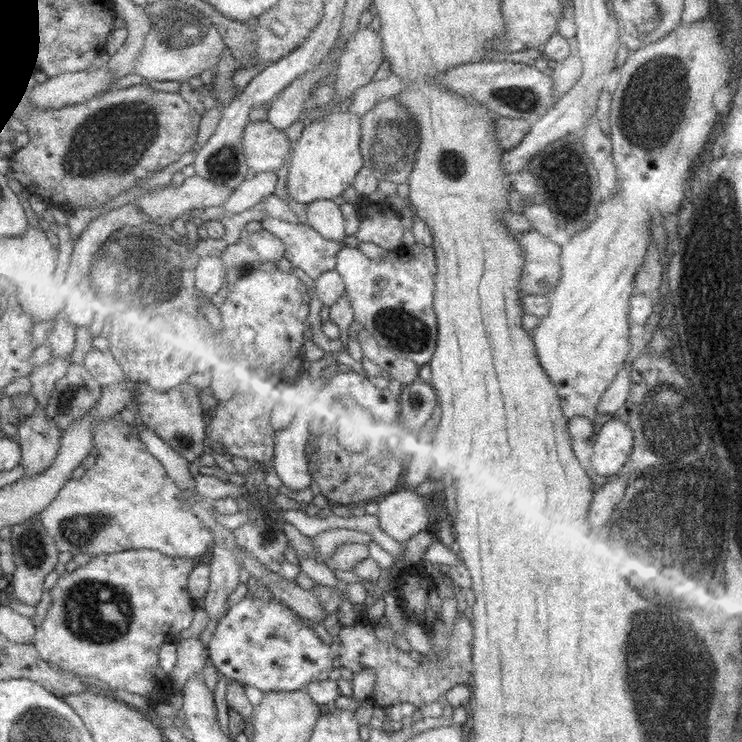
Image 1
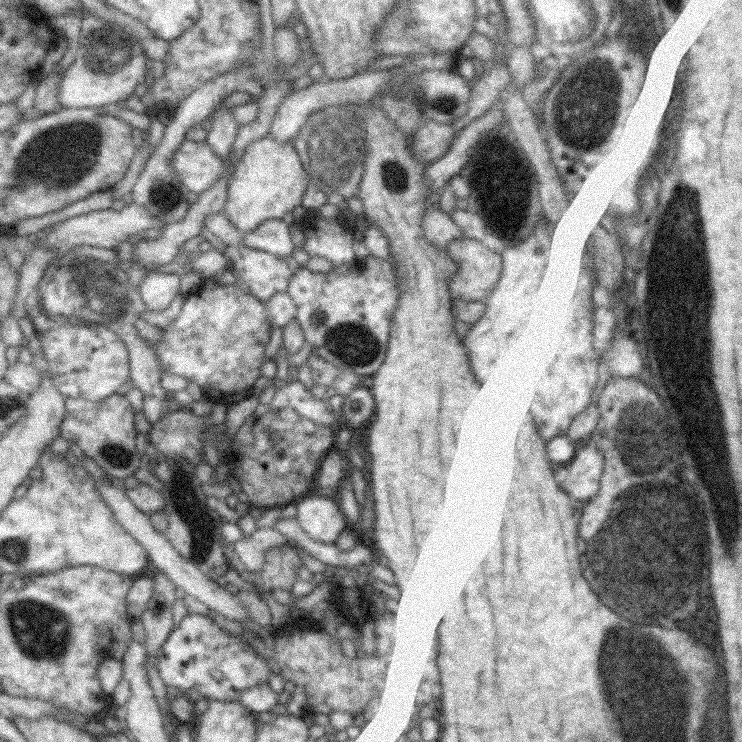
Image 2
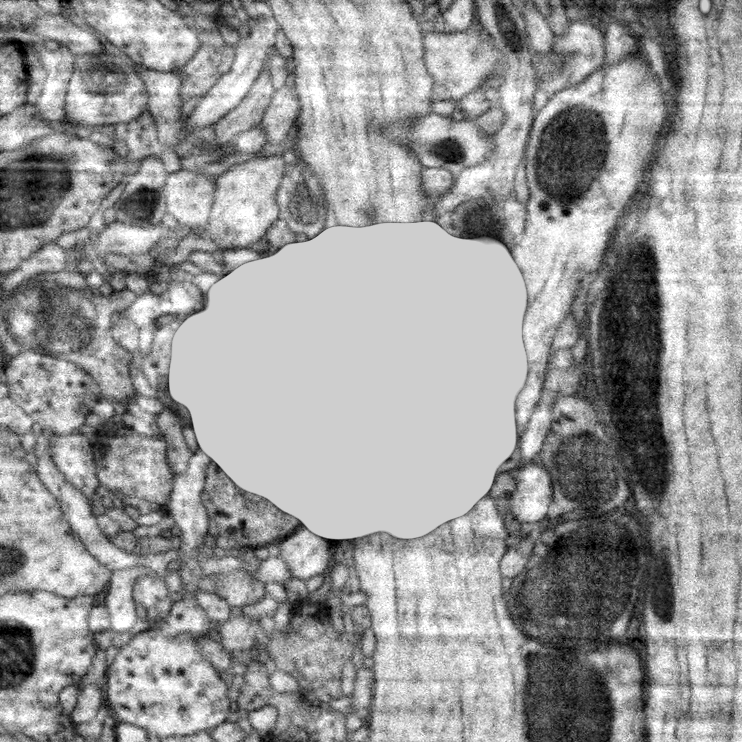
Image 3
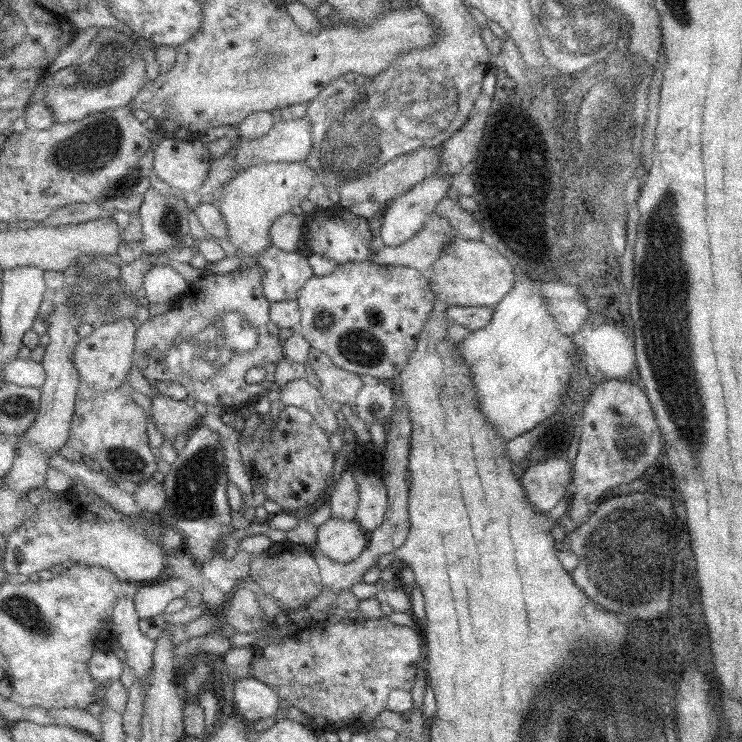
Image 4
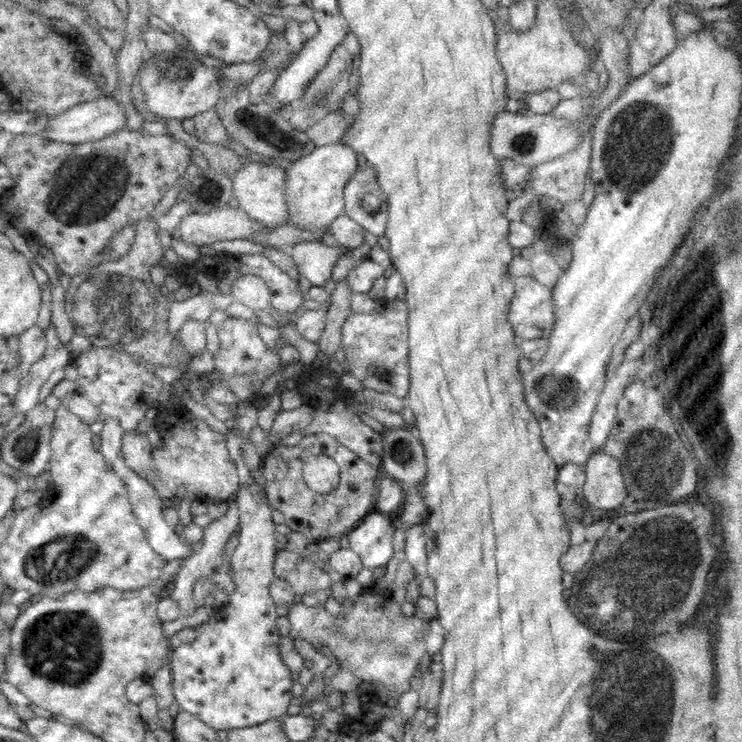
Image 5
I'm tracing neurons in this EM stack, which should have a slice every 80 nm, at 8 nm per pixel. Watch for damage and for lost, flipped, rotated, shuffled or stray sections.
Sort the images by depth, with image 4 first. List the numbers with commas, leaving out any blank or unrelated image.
4, 2, 1, 3, 5

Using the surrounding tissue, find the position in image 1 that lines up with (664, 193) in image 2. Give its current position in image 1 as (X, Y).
(702, 181)

